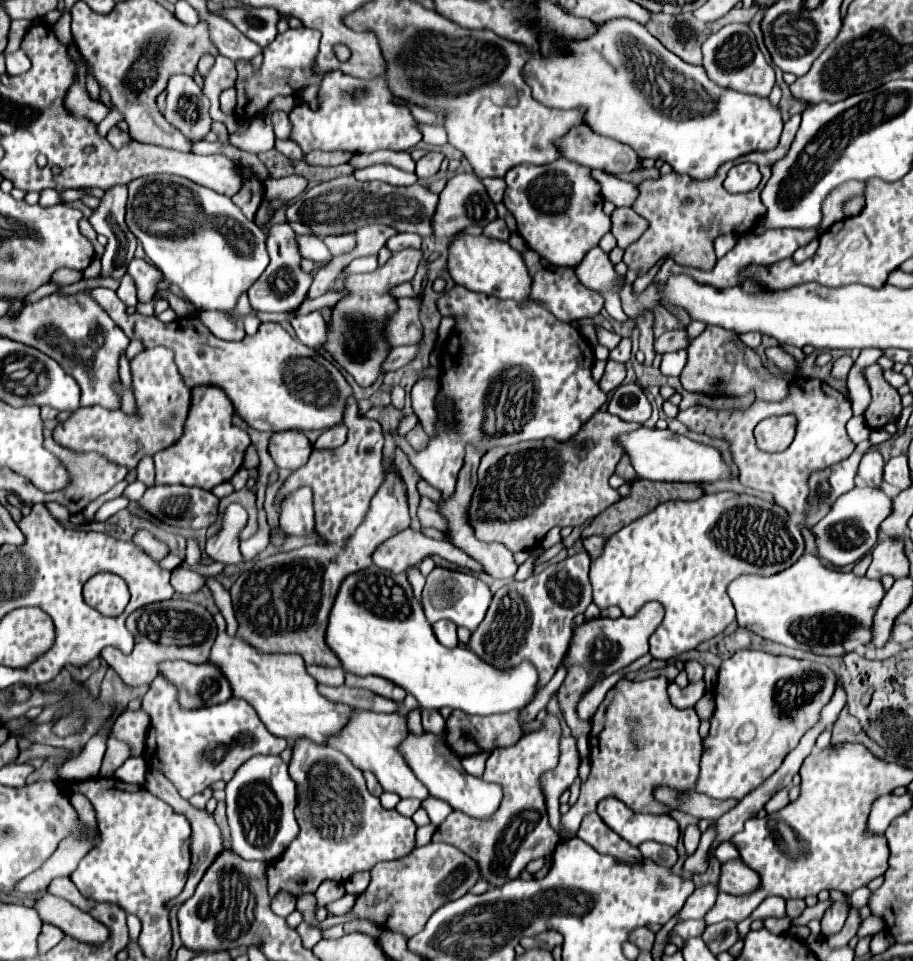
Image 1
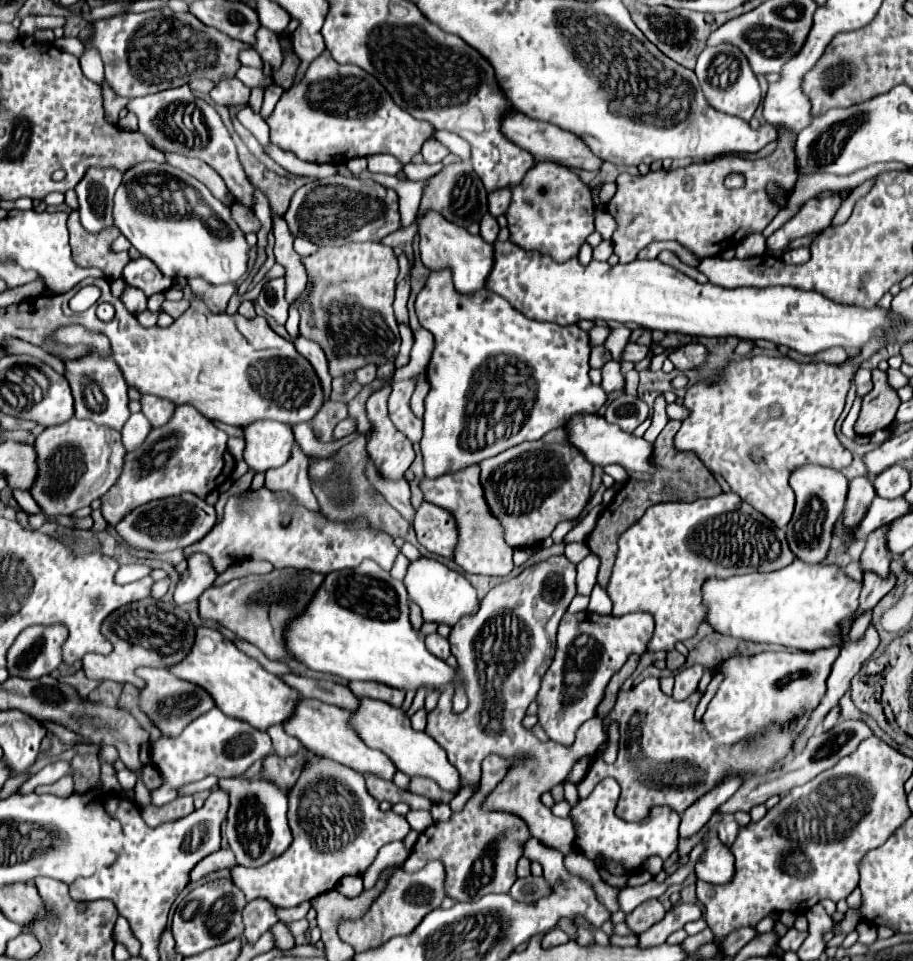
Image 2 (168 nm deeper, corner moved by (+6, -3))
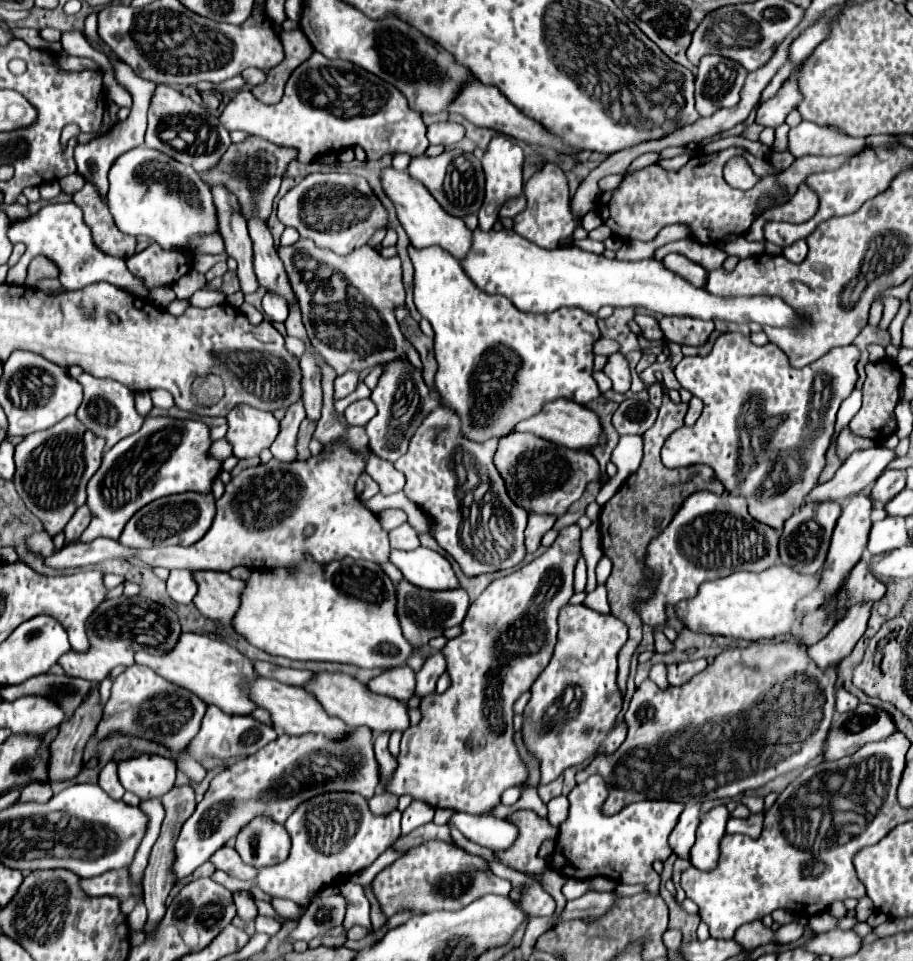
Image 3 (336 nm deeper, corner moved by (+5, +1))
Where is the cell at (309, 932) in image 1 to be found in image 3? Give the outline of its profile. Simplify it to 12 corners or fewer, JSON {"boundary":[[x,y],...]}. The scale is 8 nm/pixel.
{"boundary":[[266,915],[256,917],[256,933],[276,935],[280,921]]}

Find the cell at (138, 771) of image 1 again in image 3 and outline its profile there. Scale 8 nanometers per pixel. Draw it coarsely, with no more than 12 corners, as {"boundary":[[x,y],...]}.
{"boundary":[[158,755],[118,763],[126,791],[148,801],[174,787],[176,763]]}

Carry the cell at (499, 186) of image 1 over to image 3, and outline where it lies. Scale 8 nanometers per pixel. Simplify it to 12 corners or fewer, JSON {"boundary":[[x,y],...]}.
{"boundary":[[526,197],[510,199],[500,209],[500,217],[516,217],[526,209]]}

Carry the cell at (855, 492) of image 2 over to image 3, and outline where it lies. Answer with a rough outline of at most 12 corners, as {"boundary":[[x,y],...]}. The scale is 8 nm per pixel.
{"boundary":[[870,497],[842,501],[820,585],[796,605],[824,607],[866,549]]}

